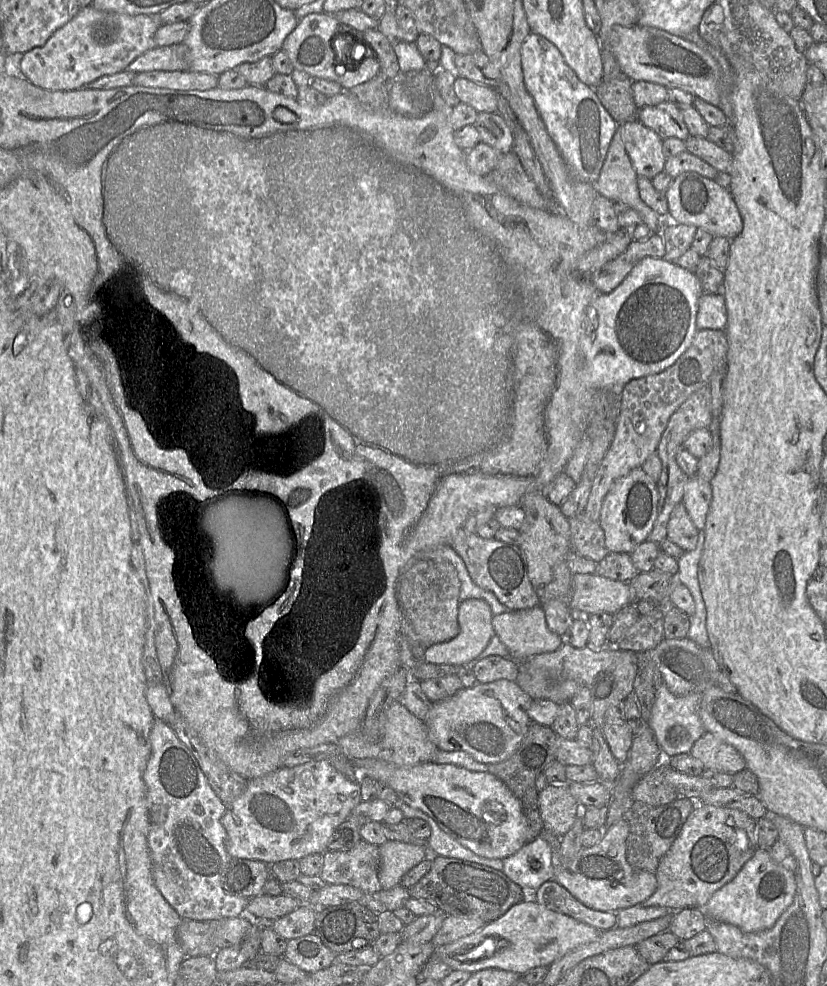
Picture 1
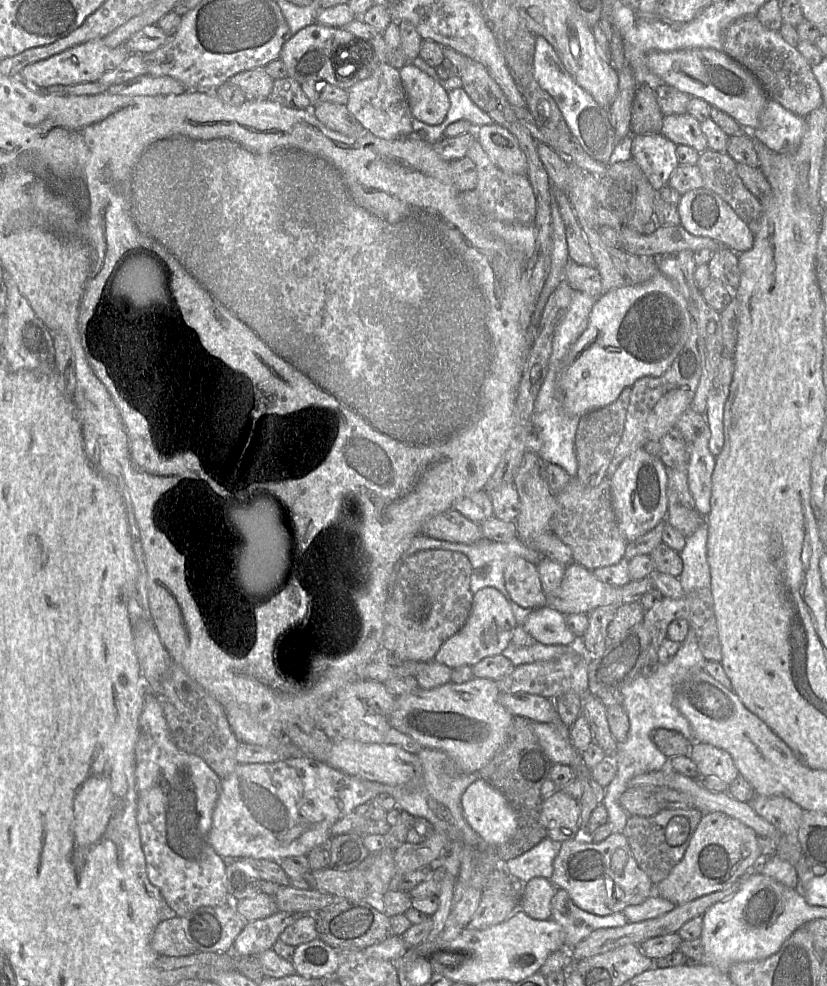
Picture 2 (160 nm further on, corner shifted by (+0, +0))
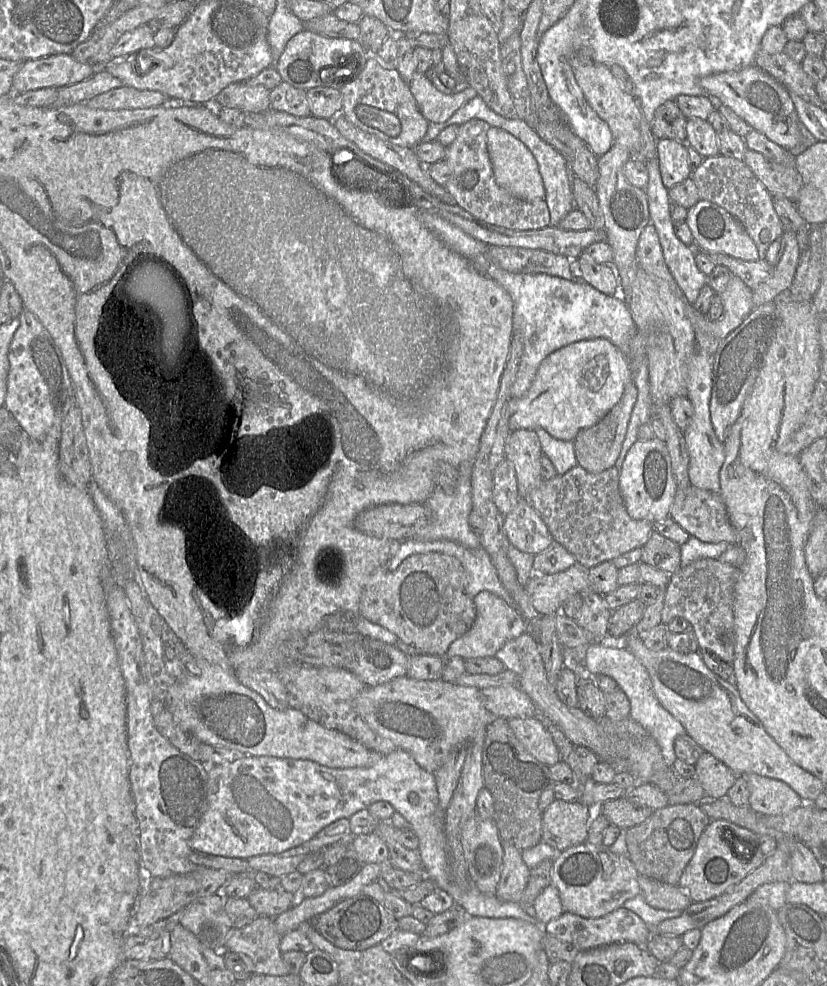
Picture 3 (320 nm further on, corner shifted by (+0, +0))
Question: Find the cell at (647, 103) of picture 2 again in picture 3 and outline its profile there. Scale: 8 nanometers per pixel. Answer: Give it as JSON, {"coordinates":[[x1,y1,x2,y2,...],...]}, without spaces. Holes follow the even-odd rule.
{"coordinates":[[669,100,656,109,650,129,657,140,670,139,686,143,687,120,676,103]]}

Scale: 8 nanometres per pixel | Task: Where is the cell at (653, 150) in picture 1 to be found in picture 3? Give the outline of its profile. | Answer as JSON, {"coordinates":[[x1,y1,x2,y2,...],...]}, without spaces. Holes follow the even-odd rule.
{"coordinates":[[670,139,657,140,656,151,662,182,667,189,691,177,686,143]]}

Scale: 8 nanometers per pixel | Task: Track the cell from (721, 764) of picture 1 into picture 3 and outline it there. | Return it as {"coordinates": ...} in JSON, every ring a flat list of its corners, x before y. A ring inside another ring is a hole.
{"coordinates":[[706,751,696,762,695,769,695,778,709,799,726,798,737,777,723,762]]}

